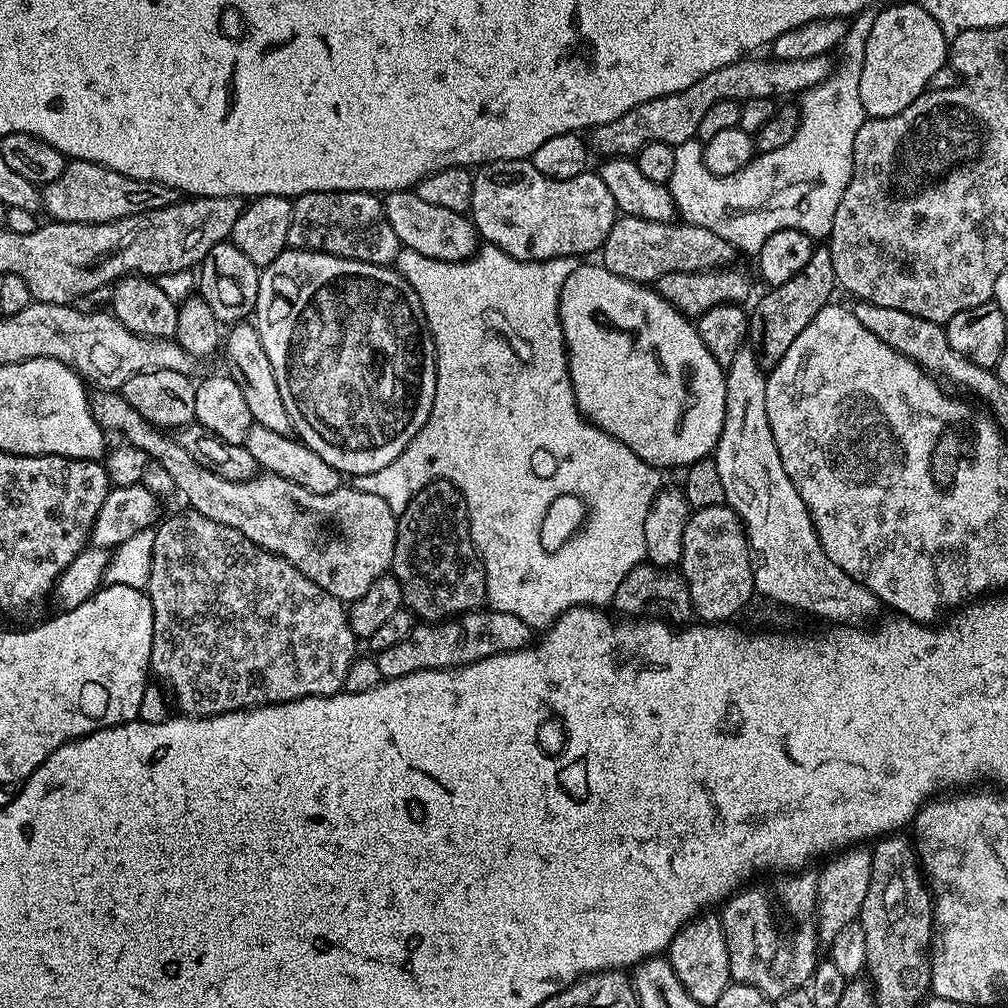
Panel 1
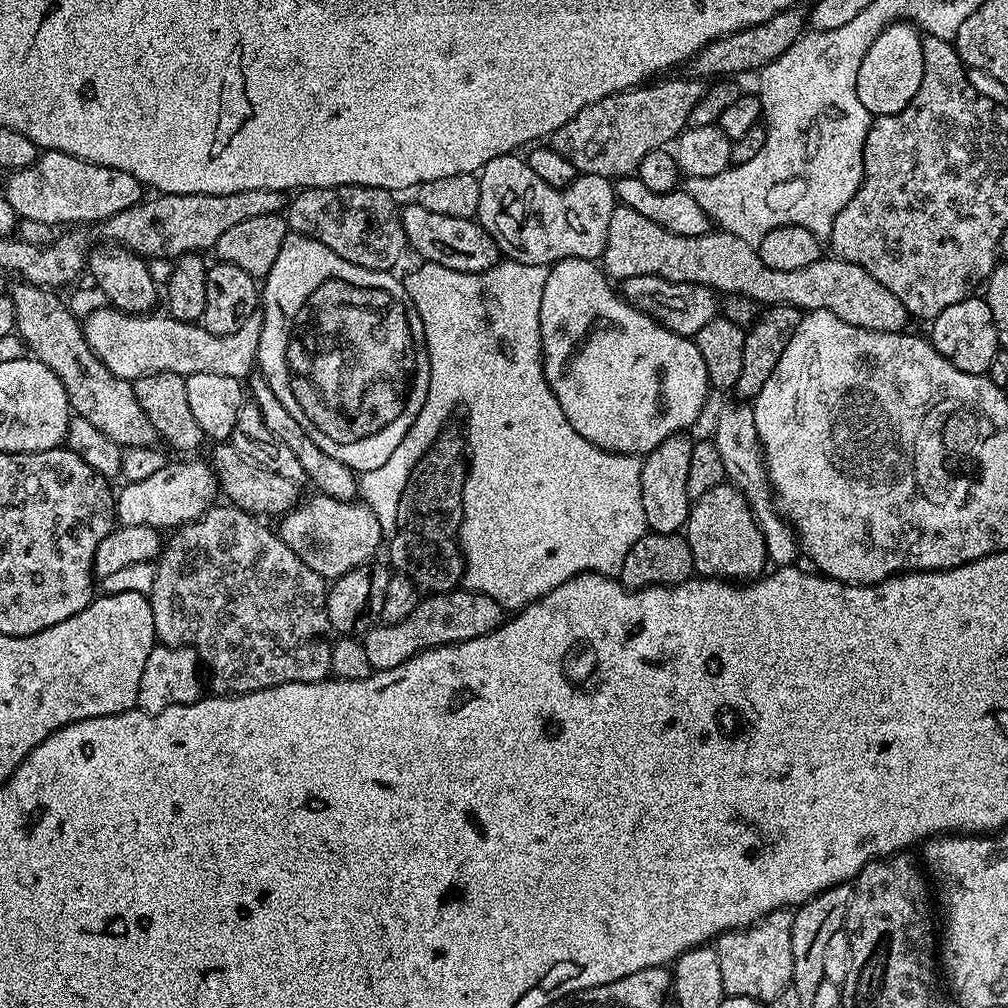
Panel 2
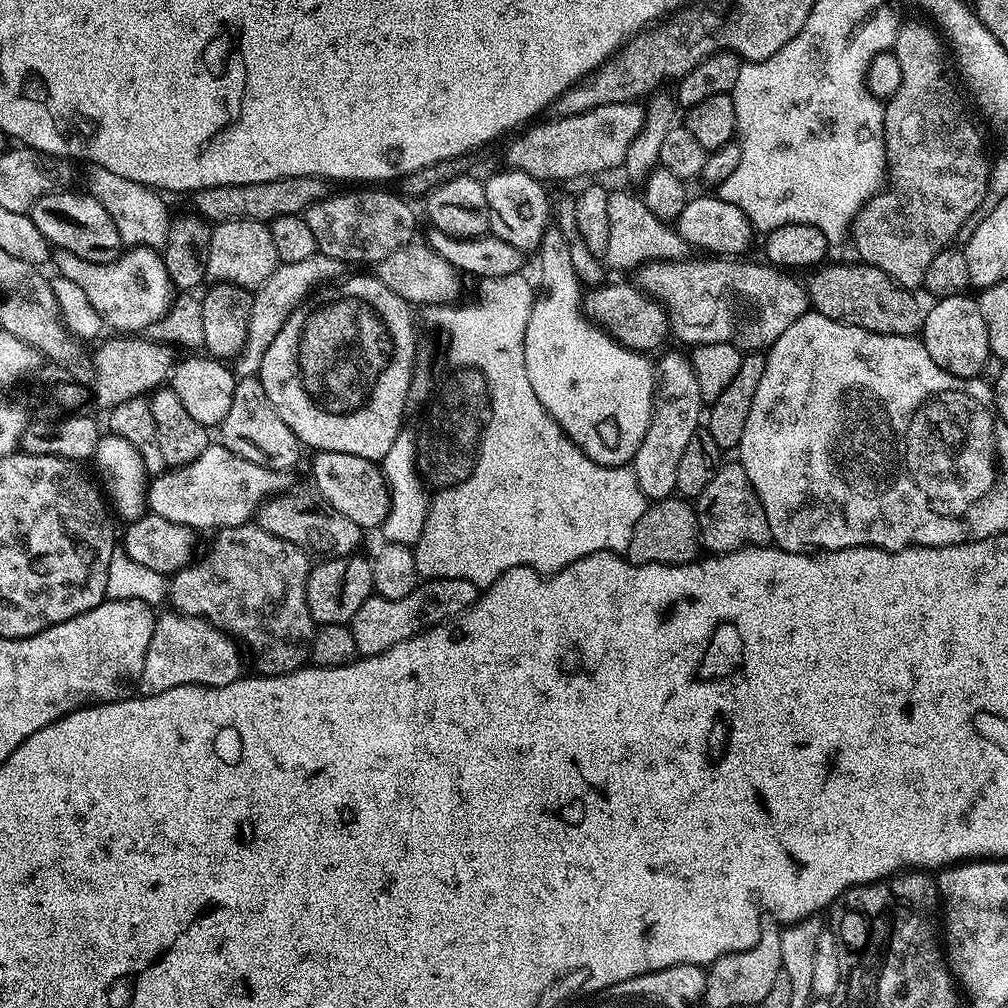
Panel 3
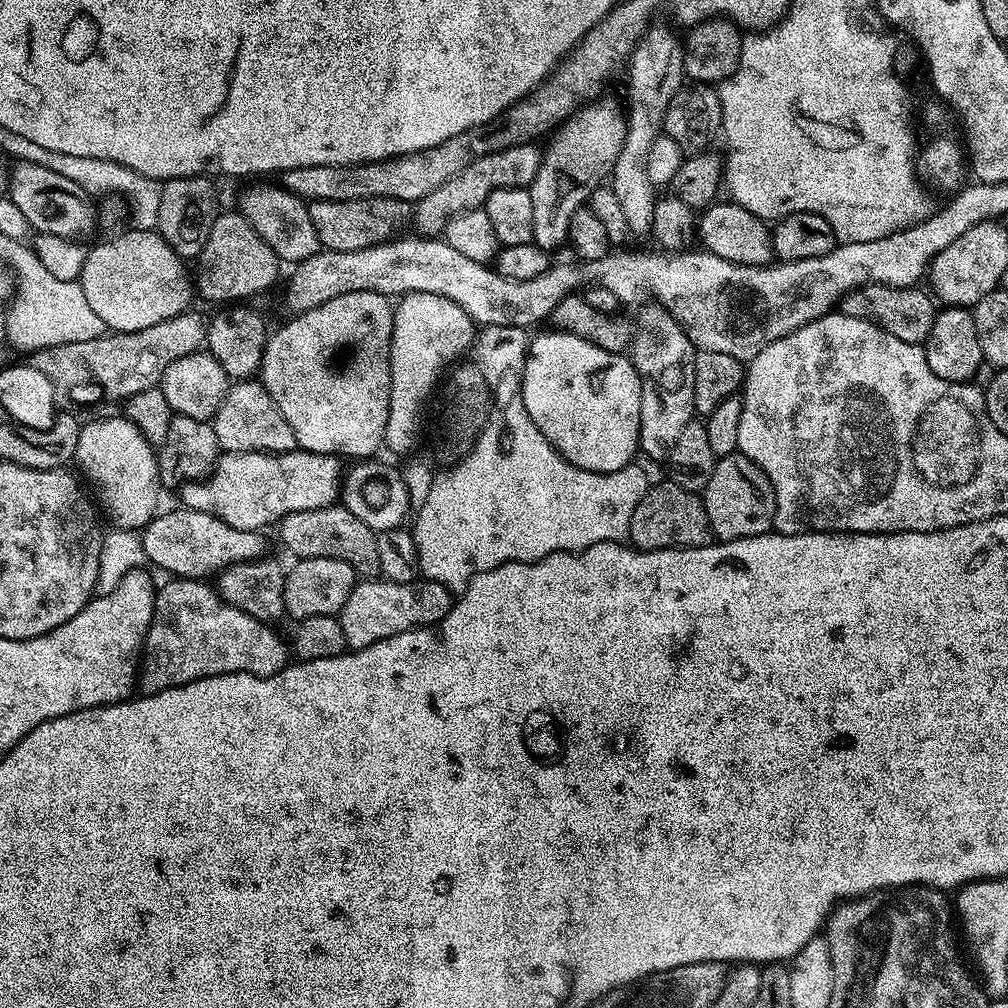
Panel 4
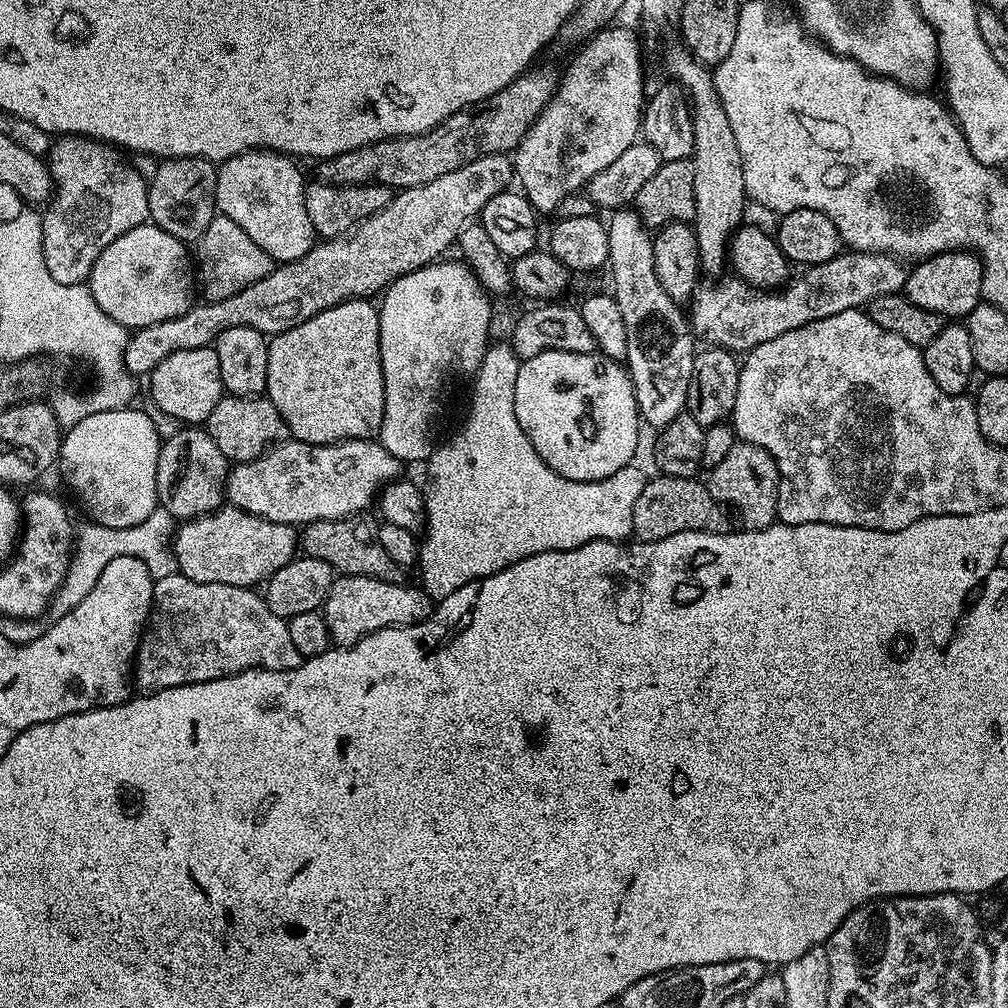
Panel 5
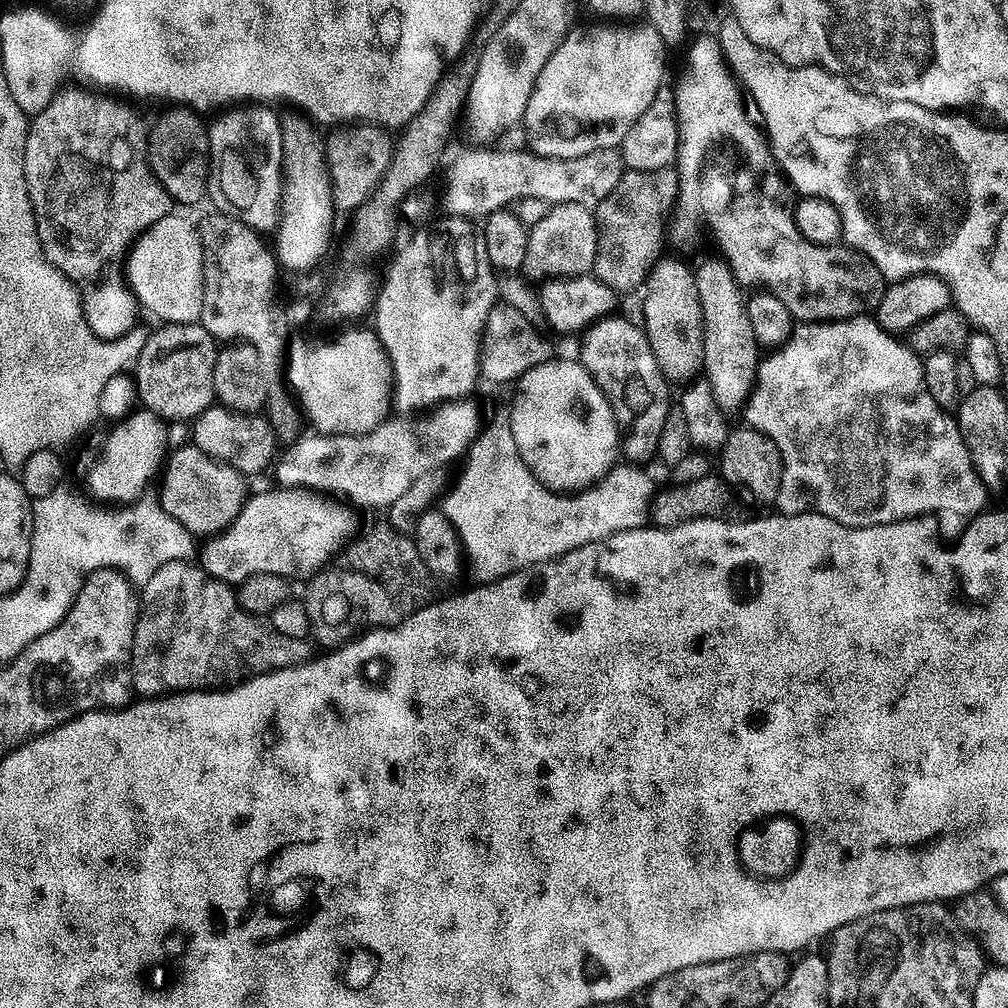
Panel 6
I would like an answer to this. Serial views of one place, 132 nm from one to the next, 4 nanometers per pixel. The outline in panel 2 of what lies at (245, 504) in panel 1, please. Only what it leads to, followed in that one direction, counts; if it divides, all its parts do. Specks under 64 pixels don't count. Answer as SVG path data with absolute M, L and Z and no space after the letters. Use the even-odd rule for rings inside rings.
M16 282L16 285L10 289L10 295L14 302L16 311L16 332L18 336L28 343L28 348L33 357L41 360L42 363L62 382L62 386L68 395L68 402L71 411L77 416L96 426L111 438L114 443L125 446L127 449L136 447L151 448L157 443L158 437L154 426L150 426L150 418L138 406L136 395L132 389L133 381L118 378L100 359L94 354L94 350L86 342L84 330L78 317L68 309L67 303L63 299L59 300L57 293L51 288L40 288L37 284L27 282ZM312 494L312 497L307 500L308 497L297 504L292 511L279 517L278 534L282 538L282 542L286 542L286 546L290 546L290 550L294 550L294 554L298 554L298 558L302 558L302 562L306 562L306 566L310 566L310 570L323 576L325 581L331 582L342 574L354 570L360 564L369 563L375 557L372 555L375 554L380 540L382 544L382 520L373 509L368 507L367 503L337 500L334 496L323 494Z

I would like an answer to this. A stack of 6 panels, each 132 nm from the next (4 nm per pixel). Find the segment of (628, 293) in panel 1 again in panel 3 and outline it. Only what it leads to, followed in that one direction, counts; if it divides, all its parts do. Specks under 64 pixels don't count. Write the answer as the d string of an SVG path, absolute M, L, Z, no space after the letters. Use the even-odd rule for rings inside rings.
M549 230L545 232L540 247L540 284L538 280L538 291L535 293L530 310L530 322L526 322L526 334L524 335L524 353L526 354L526 374L530 378L530 387L534 389L534 394L538 394L538 402L542 402L544 409L558 422L558 426L573 440L576 445L596 464L601 464L607 468L623 468L631 465L638 454L638 448L642 445L642 440L646 436L647 427L652 422L652 412L658 404L658 368L655 363L651 364L649 357L643 352L635 352L629 348L624 348L612 335L609 335L604 328L597 326L587 315L582 303L582 285L578 274L574 272L574 253L568 245L568 240L560 232Z

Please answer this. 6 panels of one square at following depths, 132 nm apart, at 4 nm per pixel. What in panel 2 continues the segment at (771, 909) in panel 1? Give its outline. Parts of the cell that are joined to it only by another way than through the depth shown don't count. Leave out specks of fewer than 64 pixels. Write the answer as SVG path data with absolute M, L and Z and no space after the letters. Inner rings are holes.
M781 910L763 916L761 920L734 932L716 937L714 947L718 954L718 970L722 970L725 997L741 996L765 1002L778 998L792 983L794 953L790 950L792 912Z

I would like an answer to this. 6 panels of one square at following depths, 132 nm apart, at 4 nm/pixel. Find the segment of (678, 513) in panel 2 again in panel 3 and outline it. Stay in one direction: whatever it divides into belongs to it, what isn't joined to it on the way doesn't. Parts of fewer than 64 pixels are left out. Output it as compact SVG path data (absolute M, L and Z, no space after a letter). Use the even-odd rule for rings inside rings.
M670 353L668 358L659 361L658 368L661 372L658 392L662 401L653 409L652 422L647 427L646 436L632 463L639 489L645 499L652 502L665 500L675 493L679 459L682 458L690 438L699 431L704 412L701 390L698 388L697 378L694 377L691 361L685 353Z

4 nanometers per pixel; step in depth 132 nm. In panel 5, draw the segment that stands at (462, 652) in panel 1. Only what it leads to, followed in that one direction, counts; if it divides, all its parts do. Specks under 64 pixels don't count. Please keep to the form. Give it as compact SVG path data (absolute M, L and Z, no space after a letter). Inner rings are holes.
M337 575L330 586L330 594L324 599L322 615L326 626L329 628L331 643L341 648L348 648L357 644L362 638L374 634L383 628L401 628L407 624L422 622L432 613L434 601L423 587L407 588L407 583L391 584L378 578L366 578L365 576Z

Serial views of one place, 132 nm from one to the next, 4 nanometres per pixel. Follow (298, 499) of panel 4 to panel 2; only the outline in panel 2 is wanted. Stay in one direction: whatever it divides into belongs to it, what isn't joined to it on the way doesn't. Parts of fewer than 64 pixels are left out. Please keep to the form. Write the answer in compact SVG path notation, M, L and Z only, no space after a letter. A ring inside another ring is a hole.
M184 458L181 464L168 462L162 470L156 474L146 478L145 481L134 481L125 483L124 489L119 489L116 496L116 519L120 524L126 526L146 526L149 524L157 530L175 530L183 525L191 524L193 520L203 517L209 508L217 503L216 492L218 496L218 477L212 471L211 463L200 460L192 460L196 458Z

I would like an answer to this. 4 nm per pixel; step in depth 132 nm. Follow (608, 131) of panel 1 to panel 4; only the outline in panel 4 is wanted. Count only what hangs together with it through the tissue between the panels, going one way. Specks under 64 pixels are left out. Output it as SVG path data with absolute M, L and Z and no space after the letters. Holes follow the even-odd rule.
M535 143L510 146L506 150L498 150L498 154L486 154L486 158L478 158L478 162L470 162L470 166L466 166L466 170L462 170L462 174L450 178L450 182L442 182L442 186L438 186L438 190L434 190L434 194L428 196L423 205L425 214L430 219L440 222L451 216L453 212L460 212L464 208L481 207L488 201L490 194L494 194L494 190L499 188L528 188L538 174L542 159L541 149L538 150L536 147Z

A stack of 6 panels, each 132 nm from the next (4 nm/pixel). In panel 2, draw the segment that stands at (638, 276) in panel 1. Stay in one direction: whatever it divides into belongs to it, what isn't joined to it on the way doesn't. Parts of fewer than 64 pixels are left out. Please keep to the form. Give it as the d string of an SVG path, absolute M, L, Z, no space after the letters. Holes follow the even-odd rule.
M623 206L610 214L602 268L616 282L635 276L657 276L670 282L705 284L717 293L740 295L760 306L791 304L804 312L826 310L862 330L904 332L910 323L906 306L902 306L878 278L870 278L862 266L821 258L810 262L810 266L802 266L802 270L770 270L770 266L762 262L759 251L734 234L723 230L710 230L694 238L670 234L670 230L658 226L658 222L642 218L638 210Z

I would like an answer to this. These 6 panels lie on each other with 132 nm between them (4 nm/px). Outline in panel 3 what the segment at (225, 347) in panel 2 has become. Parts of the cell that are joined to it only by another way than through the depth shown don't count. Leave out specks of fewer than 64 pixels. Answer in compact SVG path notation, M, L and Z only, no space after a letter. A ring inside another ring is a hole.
M319 254L301 256L277 264L274 274L270 274L270 278L266 278L266 282L262 282L260 287L252 292L250 330L246 334L246 346L242 346L242 350L234 360L234 372L237 377L254 376L259 373L262 358L266 358L266 350L270 342L278 338L278 330L286 326L290 314L299 304L309 299L321 285L331 281L335 277L332 275L338 270L341 271L341 268L339 260Z

